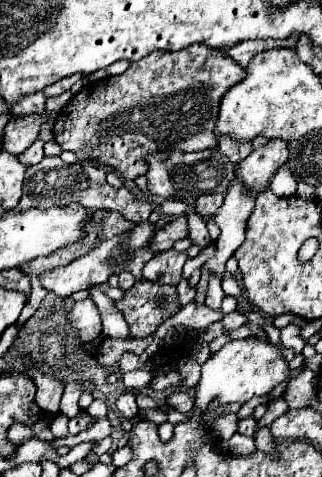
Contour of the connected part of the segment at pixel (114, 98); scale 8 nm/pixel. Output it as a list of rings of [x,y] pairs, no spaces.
[[[190,45],[188,49],[182,49],[178,53],[168,53],[168,51],[154,51],[150,53],[148,57],[136,61],[136,63],[130,63],[130,67],[122,73],[122,75],[116,75],[116,77],[106,77],[106,79],[100,79],[100,81],[94,81],[90,85],[86,85],[78,95],[72,97],[72,101],[58,113],[58,119],[54,123],[54,141],[62,147],[62,149],[68,149],[72,153],[76,153],[78,159],[94,159],[94,161],[100,161],[104,165],[110,165],[114,167],[124,179],[136,179],[136,177],[142,177],[146,175],[148,171],[148,163],[144,161],[148,153],[154,153],[154,151],[182,151],[182,153],[190,153],[190,151],[200,151],[200,149],[212,149],[218,145],[218,137],[216,137],[216,121],[218,121],[218,109],[220,109],[220,101],[224,97],[224,93],[234,87],[236,83],[240,83],[242,79],[246,77],[246,69],[242,69],[240,65],[236,65],[236,61],[232,61],[228,57],[228,53],[224,49],[208,49],[208,45]]]

